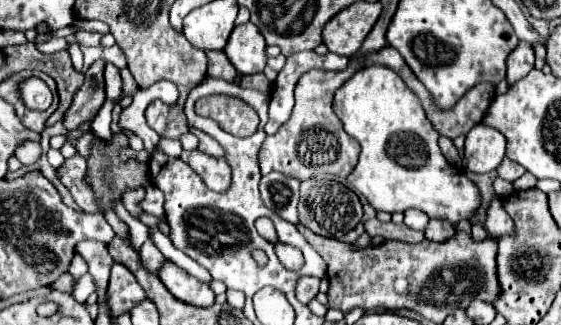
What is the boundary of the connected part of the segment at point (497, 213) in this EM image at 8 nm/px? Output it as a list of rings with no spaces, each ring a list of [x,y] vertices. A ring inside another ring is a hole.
[[[498,196],[492,198],[492,202],[490,202],[486,214],[488,214],[488,216],[486,216],[484,226],[486,226],[486,230],[488,230],[490,236],[498,238],[498,236],[504,236],[504,234],[514,232],[514,222],[512,222],[512,218],[506,214],[506,210],[502,208],[502,200],[500,200]]]

